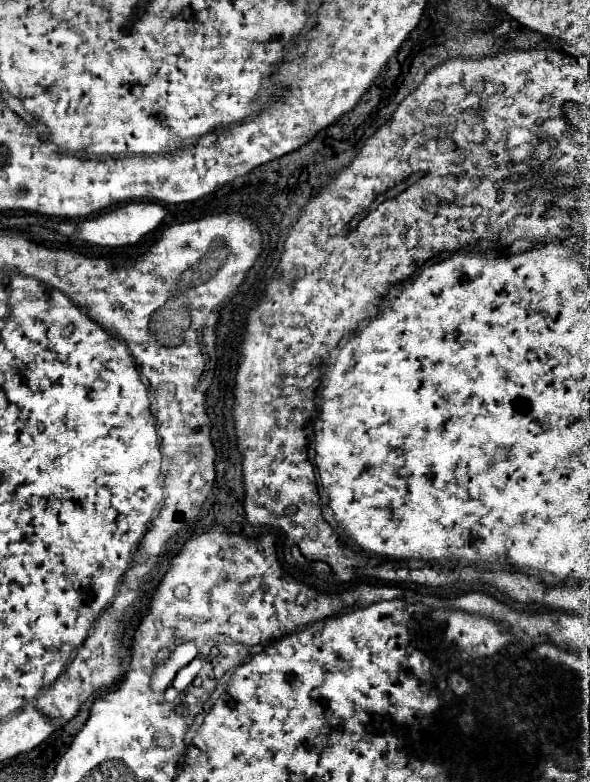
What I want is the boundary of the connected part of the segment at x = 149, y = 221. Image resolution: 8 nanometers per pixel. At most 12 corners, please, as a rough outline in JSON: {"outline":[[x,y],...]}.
{"outline":[[126,203],[86,219],[82,239],[100,247],[136,245],[166,209]]}

